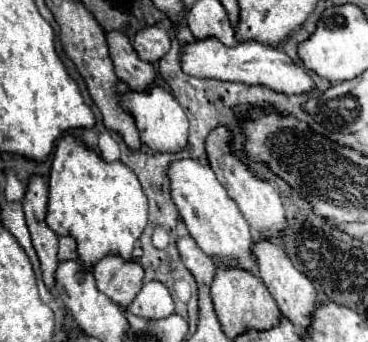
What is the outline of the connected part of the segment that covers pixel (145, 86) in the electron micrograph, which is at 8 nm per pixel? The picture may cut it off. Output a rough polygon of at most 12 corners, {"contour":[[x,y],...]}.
{"contour":[[109,32],[115,74],[131,90],[147,92],[155,66],[137,56],[125,34]]}

